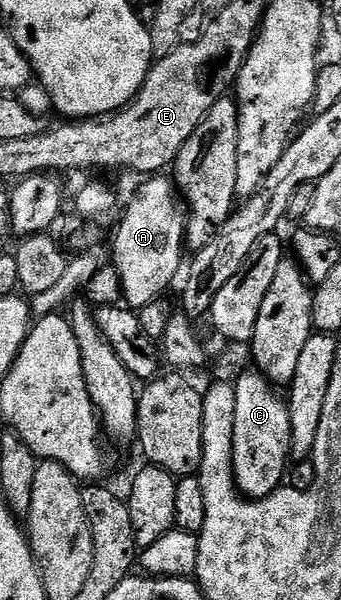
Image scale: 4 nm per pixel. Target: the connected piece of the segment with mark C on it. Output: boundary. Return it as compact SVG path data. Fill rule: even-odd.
M260 372L242 373L233 378L232 384L236 391L236 419L232 423L234 484L247 499L267 497L283 484L292 461L290 407L287 398L278 394L279 386Z

